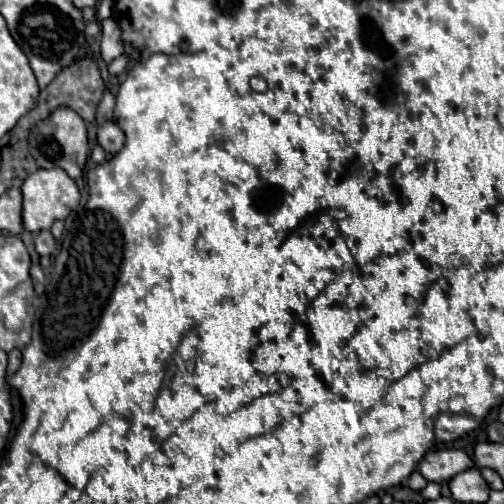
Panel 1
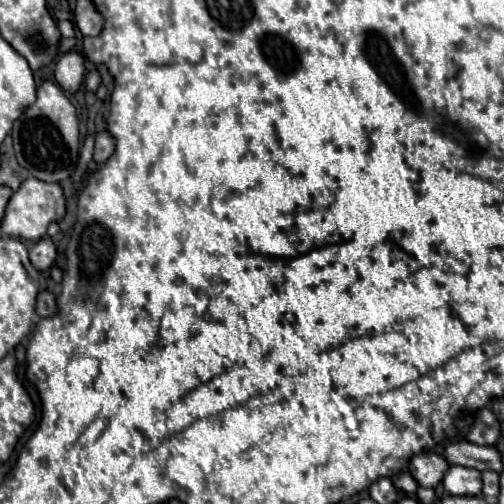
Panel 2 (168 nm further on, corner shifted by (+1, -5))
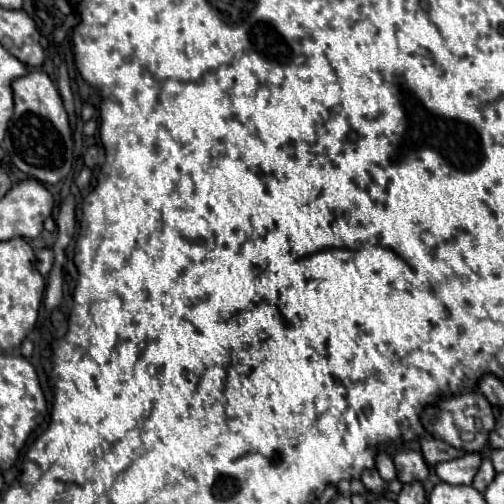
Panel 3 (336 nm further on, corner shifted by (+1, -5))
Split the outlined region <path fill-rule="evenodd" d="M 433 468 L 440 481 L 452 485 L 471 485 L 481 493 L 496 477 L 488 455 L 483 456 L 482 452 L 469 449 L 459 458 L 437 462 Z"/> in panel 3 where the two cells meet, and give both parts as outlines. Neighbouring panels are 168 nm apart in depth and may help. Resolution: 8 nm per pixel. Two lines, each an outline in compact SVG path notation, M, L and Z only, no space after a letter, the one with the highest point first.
M468 449L459 458L437 462L433 468L440 481L452 485L472 485L474 476L481 466L481 460L482 452Z
M484 455L483 460L481 460L481 466L476 476L474 476L471 486L474 486L478 492L484 493L485 487L487 487L488 483L492 482L492 479L495 477L496 472L494 471L492 461L489 459L488 455Z

